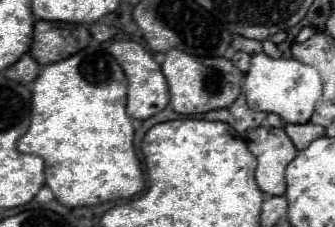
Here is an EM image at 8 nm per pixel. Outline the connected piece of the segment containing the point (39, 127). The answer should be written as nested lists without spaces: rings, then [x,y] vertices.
[[[90,44],[88,48],[80,50],[78,54],[66,58],[66,60],[60,60],[60,62],[54,62],[54,64],[48,64],[42,68],[40,76],[36,78],[30,84],[24,85],[30,88],[30,126],[26,128],[26,134],[18,140],[18,150],[20,152],[28,152],[28,154],[36,154],[40,158],[44,158],[46,162],[46,186],[54,192],[56,200],[68,208],[76,208],[76,206],[96,206],[96,204],[102,204],[102,202],[110,202],[110,200],[122,200],[122,198],[132,198],[134,194],[138,194],[142,188],[144,188],[144,176],[142,166],[136,158],[136,152],[134,152],[134,126],[132,126],[132,118],[126,114],[126,76],[120,68],[120,64],[112,58],[112,54],[100,46],[100,44]]]

